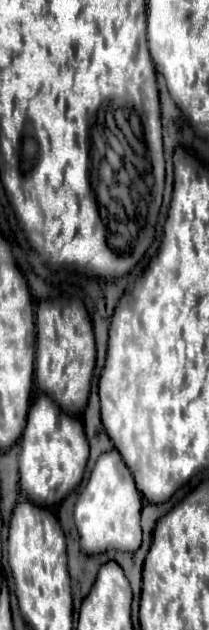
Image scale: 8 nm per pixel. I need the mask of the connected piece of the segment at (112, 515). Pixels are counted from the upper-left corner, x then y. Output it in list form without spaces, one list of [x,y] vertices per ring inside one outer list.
[[[116,449],[102,453],[74,507],[74,523],[80,535],[80,553],[84,555],[100,555],[108,551],[136,553],[142,543],[140,511],[142,511],[140,491],[136,489],[136,483],[132,481],[132,475],[128,473],[128,467],[124,465],[120,453],[116,453]]]

